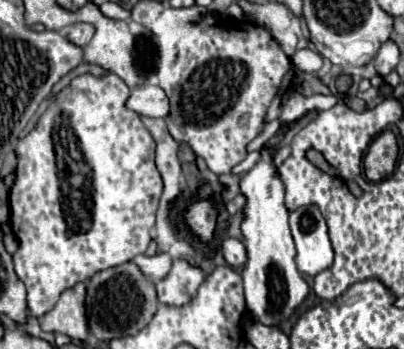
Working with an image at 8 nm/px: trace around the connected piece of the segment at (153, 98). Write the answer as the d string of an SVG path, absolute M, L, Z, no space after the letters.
M154 85L134 87L126 107L136 113L146 113L146 117L166 117L170 113L170 103L164 89Z

